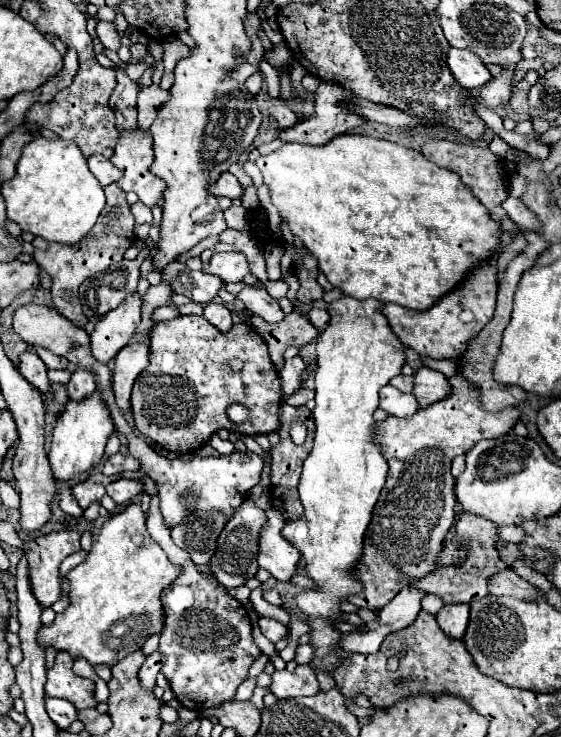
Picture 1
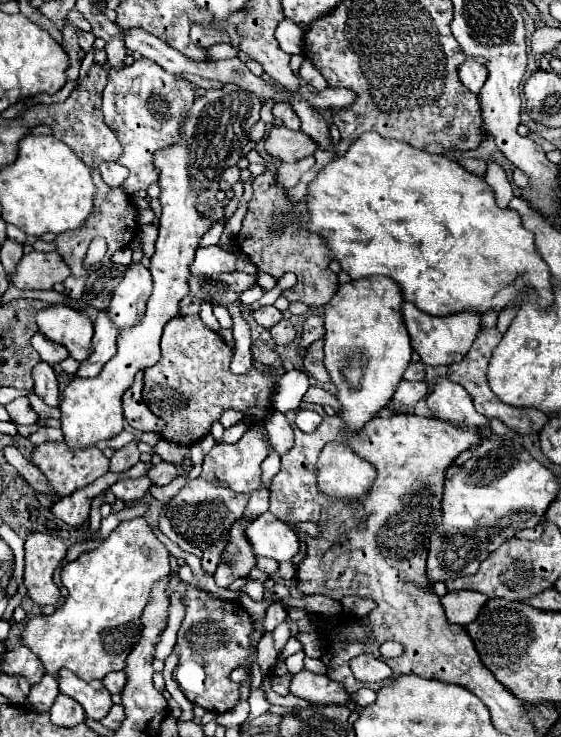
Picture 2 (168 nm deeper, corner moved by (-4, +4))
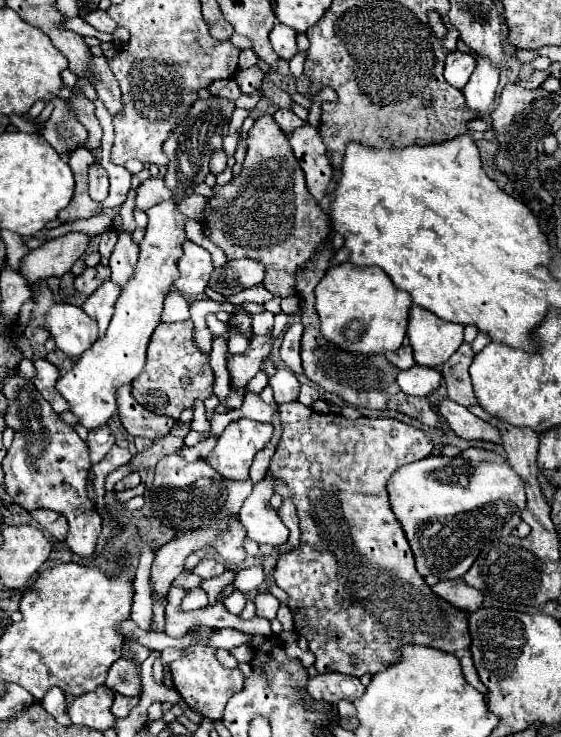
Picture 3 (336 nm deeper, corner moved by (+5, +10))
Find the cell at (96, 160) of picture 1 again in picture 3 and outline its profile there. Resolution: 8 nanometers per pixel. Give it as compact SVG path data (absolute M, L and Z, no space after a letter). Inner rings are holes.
M100 162L90 164L88 168L88 176L90 176L90 196L96 202L102 202L108 196L108 172Z

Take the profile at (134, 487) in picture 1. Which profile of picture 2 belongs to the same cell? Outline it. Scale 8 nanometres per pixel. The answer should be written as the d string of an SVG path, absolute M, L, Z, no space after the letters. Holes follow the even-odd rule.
M147 476L135 478L135 480L119 480L117 484L111 486L111 492L123 500L123 502L137 502L149 492L151 480Z

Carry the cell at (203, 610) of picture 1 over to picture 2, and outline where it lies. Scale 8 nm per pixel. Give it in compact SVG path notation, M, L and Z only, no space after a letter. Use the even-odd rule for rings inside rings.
M189 586L187 596L187 614L177 634L179 664L175 668L175 680L179 688L193 704L203 706L209 712L223 714L237 706L239 686L231 682L229 674L237 666L247 666L247 656L251 650L251 618L241 608L239 602L225 602L207 592L201 592Z

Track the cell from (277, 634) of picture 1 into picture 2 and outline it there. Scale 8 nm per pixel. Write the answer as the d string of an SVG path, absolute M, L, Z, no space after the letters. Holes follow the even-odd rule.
M273 602L273 604L267 608L267 616L265 616L263 626L265 626L265 630L267 630L267 632L271 632L271 630L273 630L277 624L281 624L285 618L287 618L287 612L285 612L283 604Z

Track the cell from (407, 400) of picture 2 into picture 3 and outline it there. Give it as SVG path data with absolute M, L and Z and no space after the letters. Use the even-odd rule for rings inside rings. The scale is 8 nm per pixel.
M412 366L406 372L398 374L398 386L404 394L410 396L428 396L432 390L440 386L440 372L436 368Z

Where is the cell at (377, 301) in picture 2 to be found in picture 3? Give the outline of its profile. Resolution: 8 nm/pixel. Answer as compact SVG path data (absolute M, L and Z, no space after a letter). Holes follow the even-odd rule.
M350 262L332 266L318 282L314 294L320 334L336 348L356 356L376 356L396 352L402 346L412 298L408 292L400 292L384 270L376 266L358 268Z

